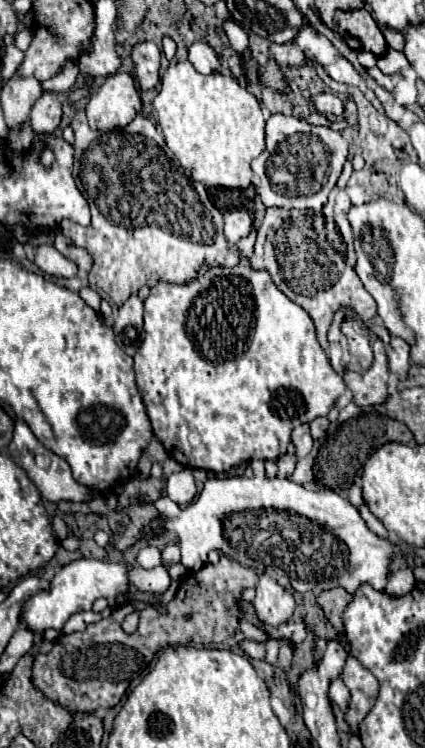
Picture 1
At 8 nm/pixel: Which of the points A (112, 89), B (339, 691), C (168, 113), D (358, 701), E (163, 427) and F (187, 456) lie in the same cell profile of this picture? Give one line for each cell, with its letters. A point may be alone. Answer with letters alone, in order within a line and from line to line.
A
B
C
D
E F

